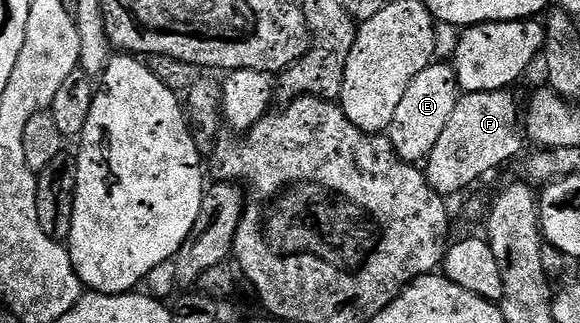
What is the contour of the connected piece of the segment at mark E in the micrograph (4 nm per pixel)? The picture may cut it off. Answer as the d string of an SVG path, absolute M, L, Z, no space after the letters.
M444 62L428 65L411 81L387 130L388 139L401 160L409 164L424 162L434 149L436 140L443 135L460 94L456 73L450 64Z

